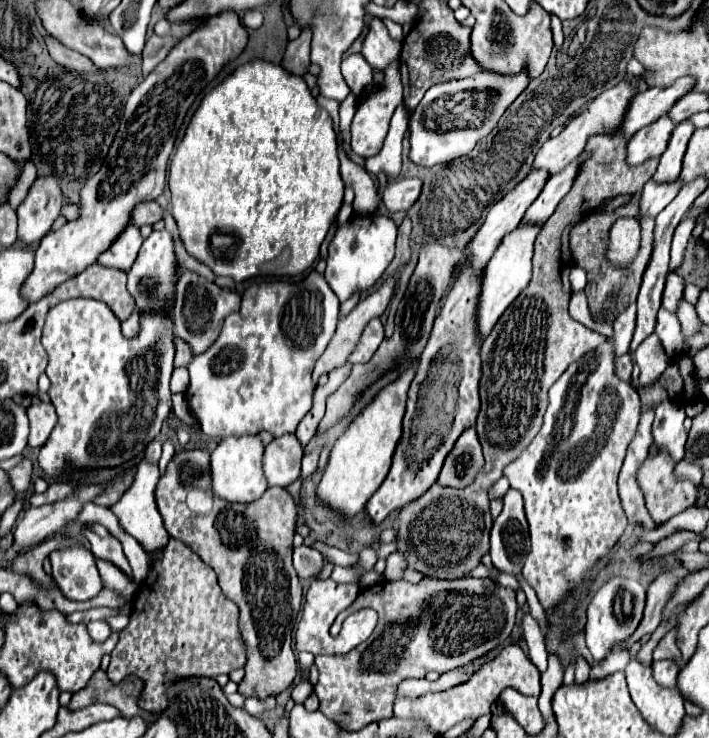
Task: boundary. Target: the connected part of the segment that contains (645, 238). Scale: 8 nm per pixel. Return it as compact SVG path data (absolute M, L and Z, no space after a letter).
M634 195L630 203L626 203L624 207L620 207L612 215L588 215L588 217L584 217L572 229L572 235L570 235L570 249L572 249L574 261L576 261L576 265L584 267L586 273L588 273L588 285L586 285L588 307L592 311L592 317L598 323L612 323L616 319L616 315L630 305L630 299L632 299L632 303L636 301L636 295L638 295L638 289L640 289L640 279L642 279L644 267L648 263L648 255L652 253L652 227L654 227L654 219L640 219L640 225L642 225L642 247L640 247L640 253L634 259L634 263L630 267L624 267L624 269L616 269L616 267L608 265L608 261L604 259L602 245L604 245L604 239L608 235L608 227L618 217L638 217L638 195Z

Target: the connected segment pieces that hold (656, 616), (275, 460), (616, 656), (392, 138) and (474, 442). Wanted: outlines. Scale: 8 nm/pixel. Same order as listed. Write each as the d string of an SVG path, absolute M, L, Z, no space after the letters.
M678 567L678 569L674 569L674 571L666 571L666 573L658 575L658 577L650 583L650 587L648 587L648 591L646 591L644 617L642 617L638 629L636 629L630 637L626 637L624 643L618 645L620 649L626 649L626 647L634 645L642 635L656 631L656 627L660 625L660 619L662 619L662 609L664 609L670 593L674 591L676 583L678 583L684 575L688 575L688 569Z
M296 433L274 437L272 443L266 445L264 459L262 459L262 469L268 479L268 485L286 487L294 479L298 479L300 459L302 459L302 445Z
M614 651L608 655L608 659L602 665L594 665L594 669L590 671L590 679L598 679L598 677L604 677L608 673L620 671L630 663L630 659L632 659L630 651Z
M398 105L394 117L390 121L390 131L386 135L384 147L378 155L366 159L366 171L372 175L384 173L386 177L398 177L402 169L402 139L408 129L408 113L404 105Z
M468 427L448 453L436 483L444 487L466 487L474 481L474 477L482 471L482 467L484 455L476 427Z

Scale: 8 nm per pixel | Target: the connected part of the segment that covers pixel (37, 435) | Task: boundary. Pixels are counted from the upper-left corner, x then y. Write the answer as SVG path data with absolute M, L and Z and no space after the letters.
M40 403L40 405L30 405L28 407L28 419L30 419L30 435L28 435L28 445L32 447L42 447L52 433L58 415L52 403Z

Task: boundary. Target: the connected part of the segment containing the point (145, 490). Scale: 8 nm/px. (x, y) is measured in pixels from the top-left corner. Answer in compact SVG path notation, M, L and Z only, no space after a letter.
M142 459L140 465L142 467L138 467L138 471L136 471L134 483L126 489L126 493L110 509L118 517L122 529L126 533L130 533L144 547L144 551L150 553L158 547L164 547L168 543L170 535L168 535L168 531L164 531L164 521L162 521L162 515L156 505L156 485L158 485L158 477L160 477L158 465L152 465L146 459Z

